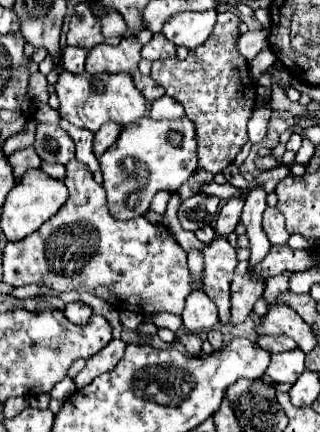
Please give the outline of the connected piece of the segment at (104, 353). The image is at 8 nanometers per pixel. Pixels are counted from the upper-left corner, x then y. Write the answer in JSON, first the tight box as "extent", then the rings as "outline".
{"extent":[75,338,127,388],"outline":[[[113,338],[105,348],[101,348],[95,356],[91,356],[91,358],[87,360],[87,366],[85,366],[85,368],[77,374],[77,378],[75,378],[77,388],[87,386],[87,384],[89,384],[93,378],[97,378],[99,374],[111,370],[111,368],[123,358],[125,346],[127,346],[127,344],[125,344],[123,340]]]}

